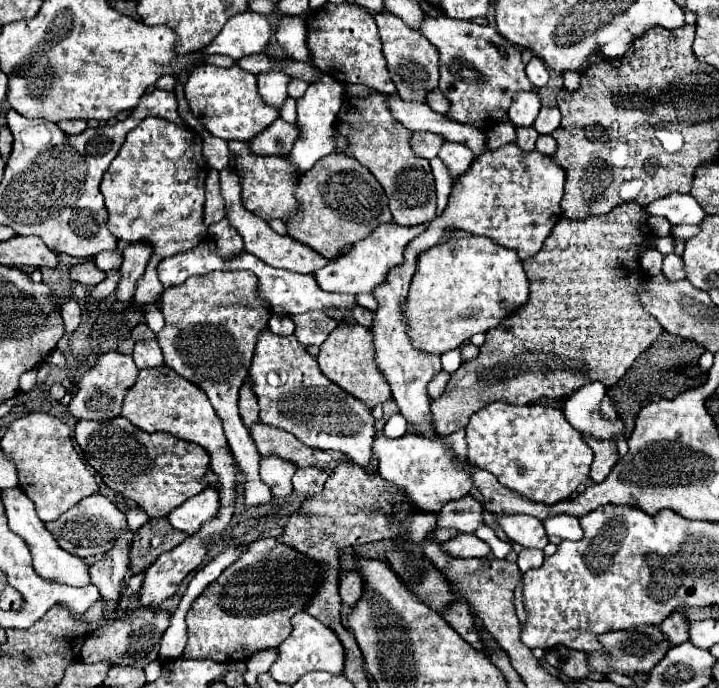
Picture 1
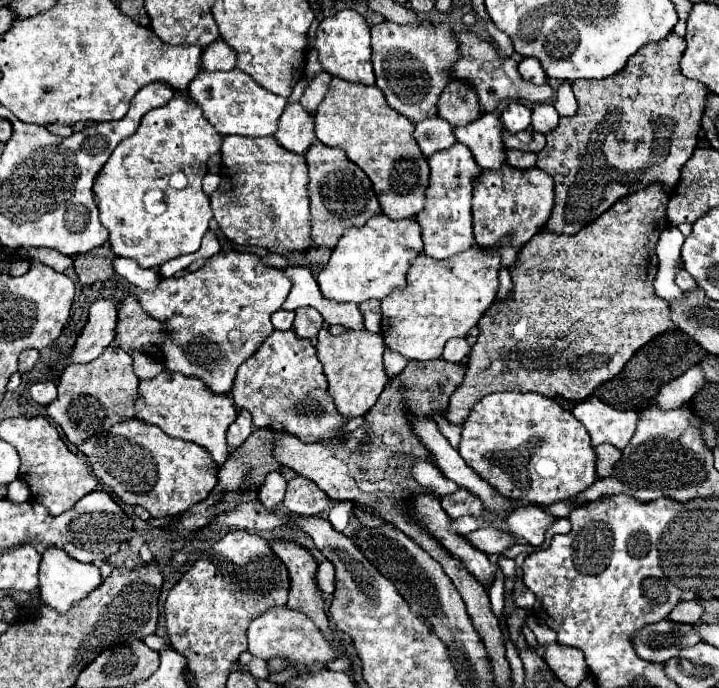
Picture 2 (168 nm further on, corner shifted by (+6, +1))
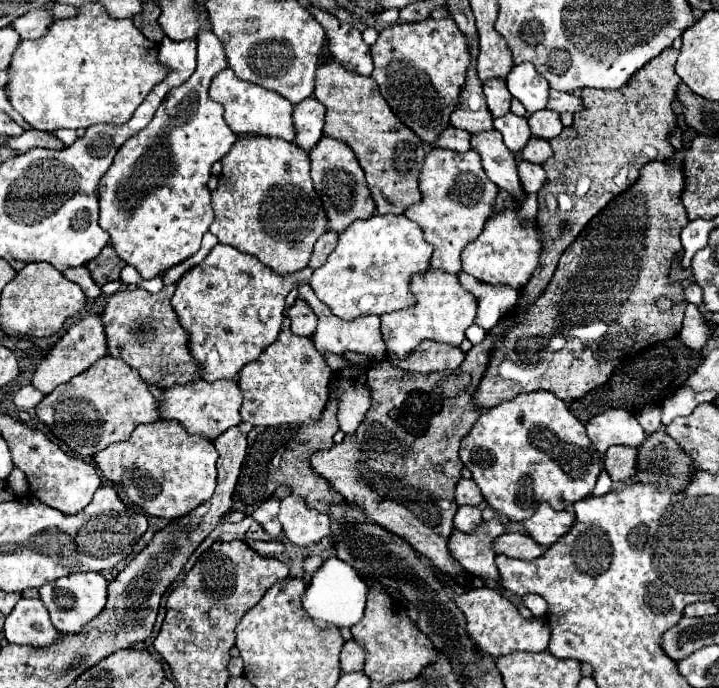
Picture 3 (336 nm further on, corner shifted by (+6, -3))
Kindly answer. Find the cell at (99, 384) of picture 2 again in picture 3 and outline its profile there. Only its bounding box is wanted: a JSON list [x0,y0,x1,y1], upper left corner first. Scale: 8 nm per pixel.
[35,356,161,458]

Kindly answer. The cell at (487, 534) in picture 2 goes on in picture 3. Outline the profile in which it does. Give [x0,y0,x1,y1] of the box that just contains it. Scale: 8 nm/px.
[495,532,545,560]

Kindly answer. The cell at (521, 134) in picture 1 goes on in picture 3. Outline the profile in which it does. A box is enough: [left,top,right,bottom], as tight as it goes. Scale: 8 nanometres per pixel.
[517,160,547,192]

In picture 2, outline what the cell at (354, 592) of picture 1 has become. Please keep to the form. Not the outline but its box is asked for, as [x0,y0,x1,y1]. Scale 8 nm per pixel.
[317,560,335,594]

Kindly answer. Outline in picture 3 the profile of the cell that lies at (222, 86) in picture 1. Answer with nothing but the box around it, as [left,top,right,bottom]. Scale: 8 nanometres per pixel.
[209,68,295,144]

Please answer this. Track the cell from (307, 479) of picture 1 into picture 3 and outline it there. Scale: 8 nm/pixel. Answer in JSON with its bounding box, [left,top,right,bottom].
[279,496,331,546]

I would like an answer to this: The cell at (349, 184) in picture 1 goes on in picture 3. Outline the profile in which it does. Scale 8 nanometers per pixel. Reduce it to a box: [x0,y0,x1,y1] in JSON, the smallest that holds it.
[309,136,375,232]

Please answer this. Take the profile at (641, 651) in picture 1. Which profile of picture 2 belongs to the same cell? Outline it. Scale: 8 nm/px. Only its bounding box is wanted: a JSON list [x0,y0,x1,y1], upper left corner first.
[633,620,701,662]

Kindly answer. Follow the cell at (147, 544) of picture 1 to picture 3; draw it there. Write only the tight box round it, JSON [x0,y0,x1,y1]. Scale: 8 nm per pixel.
[233,390,343,514]

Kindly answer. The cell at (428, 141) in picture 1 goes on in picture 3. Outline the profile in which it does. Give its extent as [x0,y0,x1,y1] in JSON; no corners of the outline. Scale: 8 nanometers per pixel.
[433,126,471,152]

